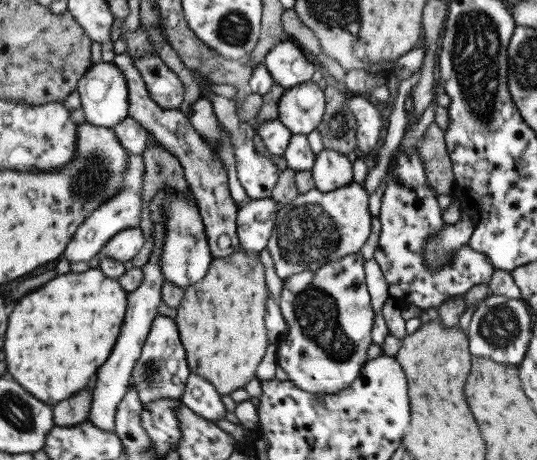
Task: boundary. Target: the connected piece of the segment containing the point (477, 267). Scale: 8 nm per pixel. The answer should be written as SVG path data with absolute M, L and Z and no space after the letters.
M416 145L402 151L394 160L394 169L388 176L388 185L381 196L377 215L380 232L373 254L388 286L388 296L400 308L416 306L420 310L436 310L444 300L466 294L476 284L488 285L493 266L486 255L470 249L467 244L460 245L448 256L439 257L434 253L434 258L444 260L444 264L424 265L424 244L426 240L438 236L444 224L442 209L438 207L437 194L428 185L424 164L416 151Z

